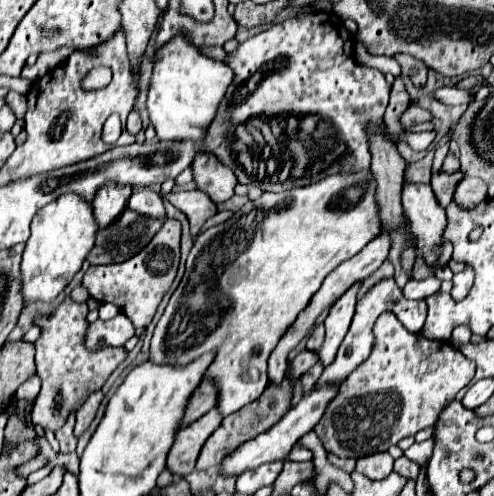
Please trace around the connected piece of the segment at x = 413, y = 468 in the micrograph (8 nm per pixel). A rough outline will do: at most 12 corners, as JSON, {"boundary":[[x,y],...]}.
{"boundary":[[405,456],[395,460],[393,470],[417,480],[417,464]]}

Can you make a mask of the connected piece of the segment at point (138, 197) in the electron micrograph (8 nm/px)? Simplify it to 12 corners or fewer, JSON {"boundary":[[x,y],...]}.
{"boundary":[[149,188],[135,190],[127,206],[139,214],[165,216],[163,198]]}

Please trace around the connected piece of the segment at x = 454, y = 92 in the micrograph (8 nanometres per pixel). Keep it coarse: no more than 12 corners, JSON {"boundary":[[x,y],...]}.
{"boundary":[[437,88],[433,98],[441,104],[469,104],[473,96],[459,88]]}

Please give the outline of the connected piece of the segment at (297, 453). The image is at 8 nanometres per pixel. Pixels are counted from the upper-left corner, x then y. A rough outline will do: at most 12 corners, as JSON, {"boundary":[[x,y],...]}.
{"boundary":[[295,444],[285,460],[307,462],[311,460],[311,450]]}

